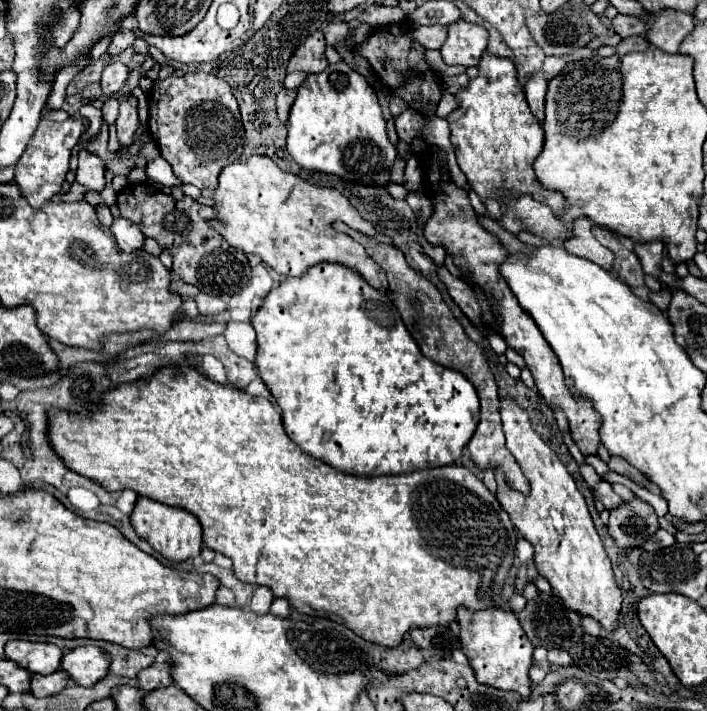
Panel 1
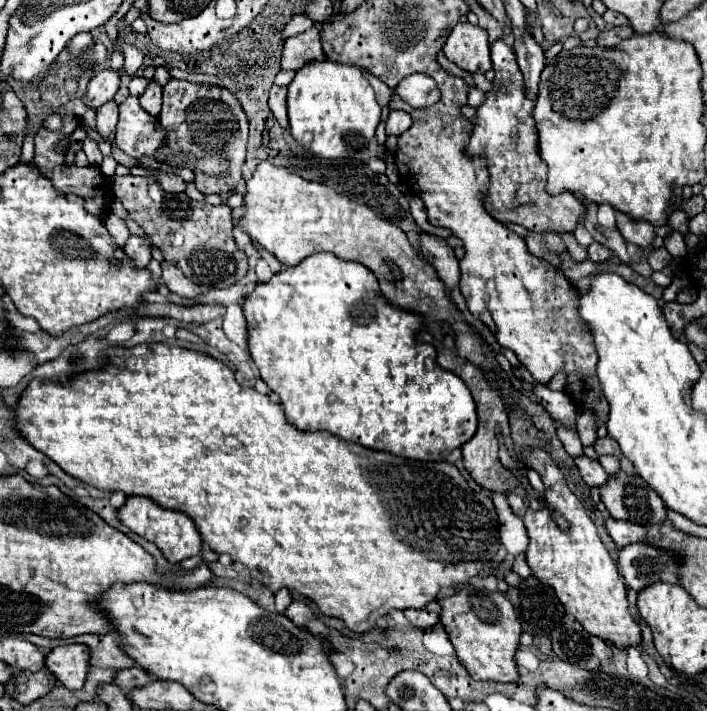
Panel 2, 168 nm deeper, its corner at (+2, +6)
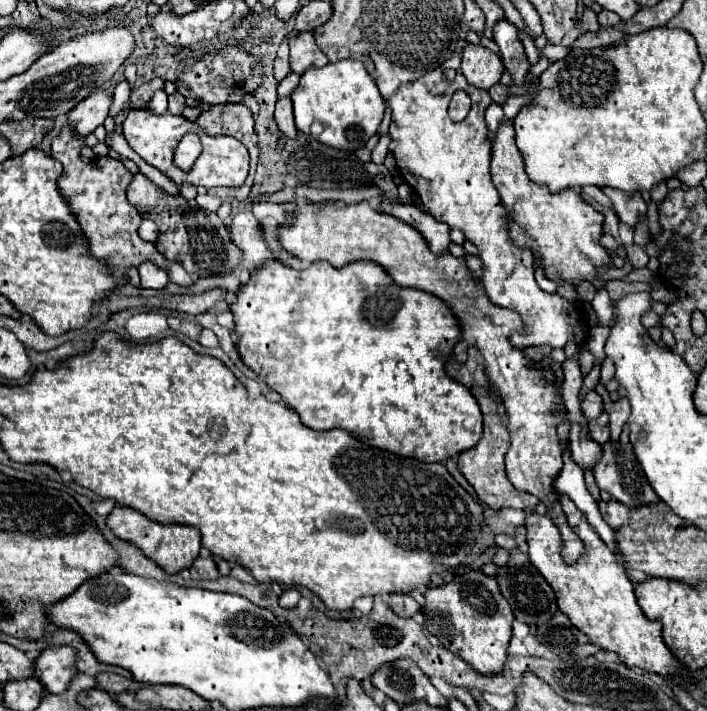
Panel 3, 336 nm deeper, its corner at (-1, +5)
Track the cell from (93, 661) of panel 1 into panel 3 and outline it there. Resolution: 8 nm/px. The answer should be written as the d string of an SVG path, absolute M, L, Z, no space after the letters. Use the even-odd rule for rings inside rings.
M46 647L34 659L34 677L48 693L62 693L76 675L76 651L72 647Z

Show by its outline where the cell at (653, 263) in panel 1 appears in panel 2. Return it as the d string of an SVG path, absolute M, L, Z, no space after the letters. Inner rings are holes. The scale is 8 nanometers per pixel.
M615 214L615 216L617 216L617 228L627 242L637 244L643 250L651 248L655 240L653 226L647 226L647 222L631 222L631 218L623 218L623 214Z

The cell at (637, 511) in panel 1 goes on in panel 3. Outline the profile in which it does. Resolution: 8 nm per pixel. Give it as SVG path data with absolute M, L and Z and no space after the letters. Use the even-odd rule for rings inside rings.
M608 441L602 445L602 457L598 459L598 463L592 469L596 483L602 491L608 491L612 495L612 499L624 503L626 507L638 507L638 505L646 505L646 503L658 503L658 495L654 493L654 489L650 487L632 445L622 445L620 441Z

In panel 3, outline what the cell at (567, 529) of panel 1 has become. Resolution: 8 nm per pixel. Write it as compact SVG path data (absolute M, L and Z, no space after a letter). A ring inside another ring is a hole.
M560 495L562 509L566 513L568 525L576 531L576 535L584 541L586 553L574 563L568 565L560 557L560 539L558 529L548 515L538 515L534 511L526 511L526 537L528 537L528 555L534 567L542 573L542 577L552 585L556 593L556 603L562 613L566 613L574 627L578 627L584 635L588 635L590 643L600 649L612 651L620 657L626 667L640 667L648 673L656 675L680 675L684 667L674 659L670 649L664 645L660 631L660 621L650 621L636 603L634 585L626 577L624 567L616 561L616 553L602 543L598 533L586 523L586 517L578 507L574 507L572 499Z

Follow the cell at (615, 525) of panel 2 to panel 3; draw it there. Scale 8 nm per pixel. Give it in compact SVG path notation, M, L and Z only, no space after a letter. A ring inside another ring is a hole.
M598 501L598 507L600 507L600 513L604 517L604 521L612 527L612 529L618 529L622 525L626 525L626 519L628 519L628 513L630 509L618 501Z

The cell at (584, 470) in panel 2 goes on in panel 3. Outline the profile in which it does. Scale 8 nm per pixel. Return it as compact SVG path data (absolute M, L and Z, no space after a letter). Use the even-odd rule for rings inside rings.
M584 417L580 423L572 423L570 429L570 453L574 463L578 463L582 469L592 469L594 463L598 461L600 445L592 441L588 433L588 419Z

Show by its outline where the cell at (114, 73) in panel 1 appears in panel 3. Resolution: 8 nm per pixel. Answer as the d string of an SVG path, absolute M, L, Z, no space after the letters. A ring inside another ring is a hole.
M98 89L94 91L94 95L78 103L78 107L68 113L66 121L76 131L76 135L84 139L86 135L94 133L98 125L104 125L110 105L112 105L112 95L108 95L104 89Z

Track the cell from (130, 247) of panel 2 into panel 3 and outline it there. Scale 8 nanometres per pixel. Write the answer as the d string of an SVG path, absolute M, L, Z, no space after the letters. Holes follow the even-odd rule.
M150 261L142 263L138 267L138 271L140 271L140 279L142 279L142 287L144 289L164 289L168 285L166 271L162 271L160 267L156 267Z

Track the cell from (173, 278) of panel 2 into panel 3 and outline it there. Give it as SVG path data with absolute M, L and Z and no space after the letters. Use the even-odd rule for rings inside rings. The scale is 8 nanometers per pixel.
M66 125L62 133L54 139L52 143L52 157L64 165L62 175L58 177L56 185L62 197L70 203L70 209L76 217L76 221L82 227L82 233L88 239L90 255L96 257L98 261L104 261L114 277L126 275L128 267L138 267L138 263L152 261L160 269L164 269L170 277L172 283L188 287L192 285L192 277L174 261L166 259L164 255L158 253L158 249L138 237L138 227L142 221L142 215L130 201L126 199L126 189L130 185L130 171L122 165L122 161L110 159L110 157L100 157L90 163L84 163L80 159L80 137L74 135L74 131Z

